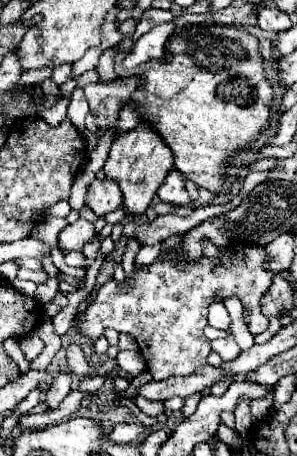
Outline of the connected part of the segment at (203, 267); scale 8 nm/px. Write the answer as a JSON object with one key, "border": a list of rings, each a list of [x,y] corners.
{"border":[[[230,244],[228,248],[220,250],[220,262],[220,266],[212,266],[208,258],[200,258],[194,266],[178,268],[176,262],[166,258],[164,262],[150,264],[146,270],[136,266],[134,280],[126,280],[122,286],[108,280],[98,288],[94,302],[82,316],[78,316],[76,328],[90,342],[96,342],[106,328],[132,334],[154,380],[192,374],[198,366],[206,364],[212,350],[202,330],[208,324],[208,306],[214,302],[212,296],[216,292],[234,294],[246,308],[250,308],[252,336],[268,330],[268,318],[260,312],[260,298],[270,288],[274,272],[262,268],[266,262],[264,248]]]}

